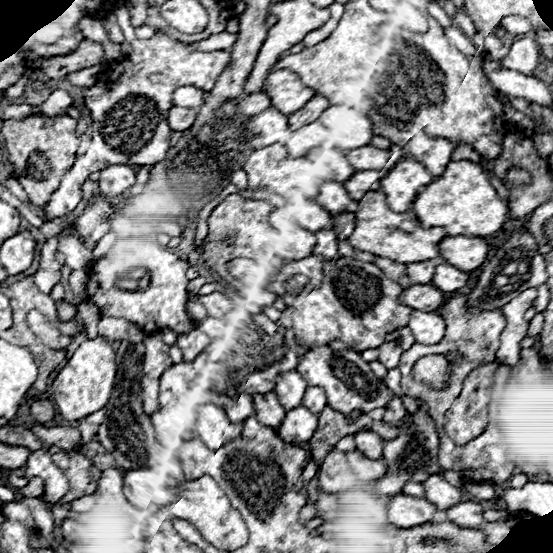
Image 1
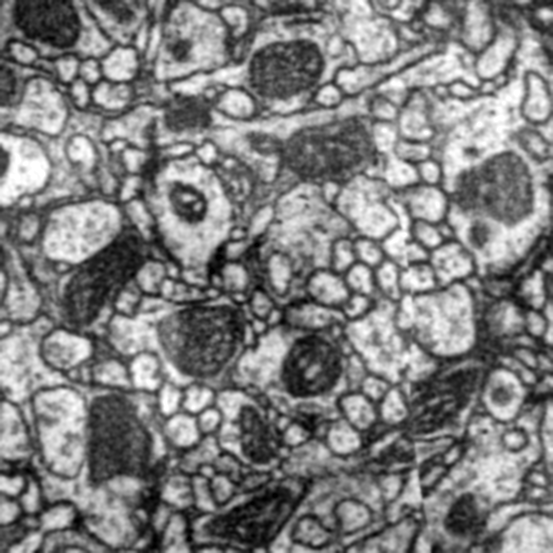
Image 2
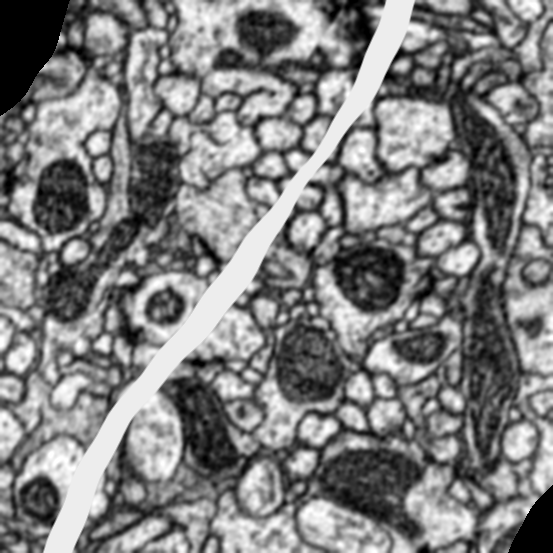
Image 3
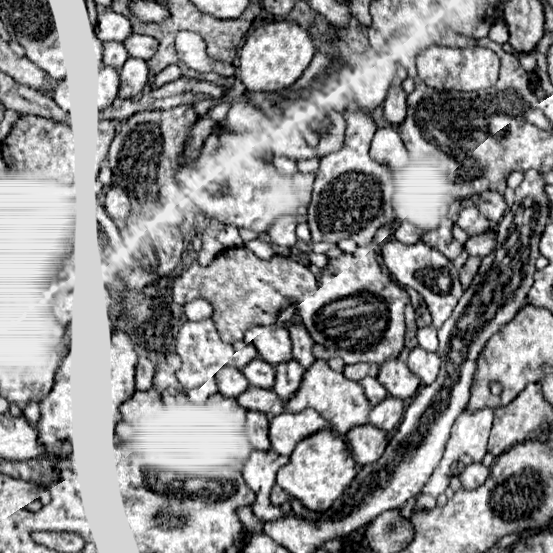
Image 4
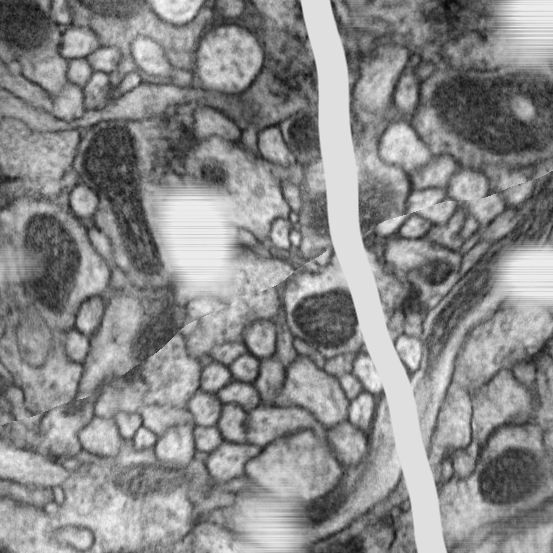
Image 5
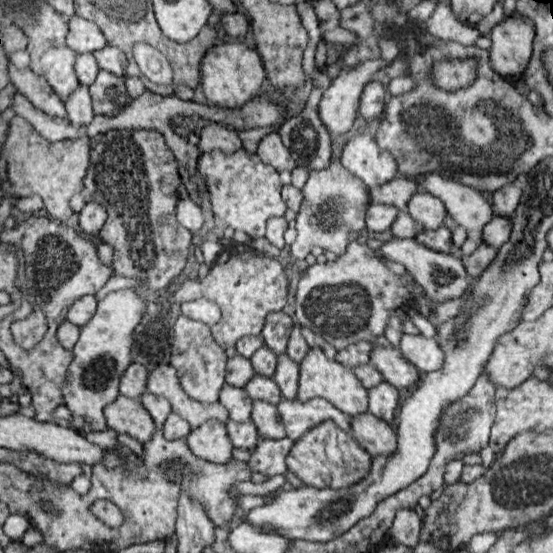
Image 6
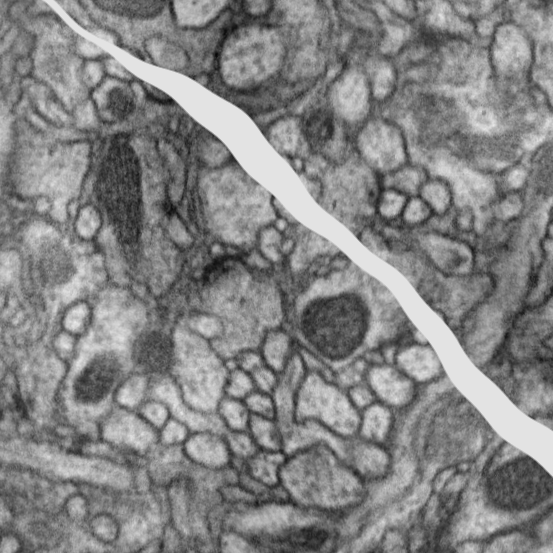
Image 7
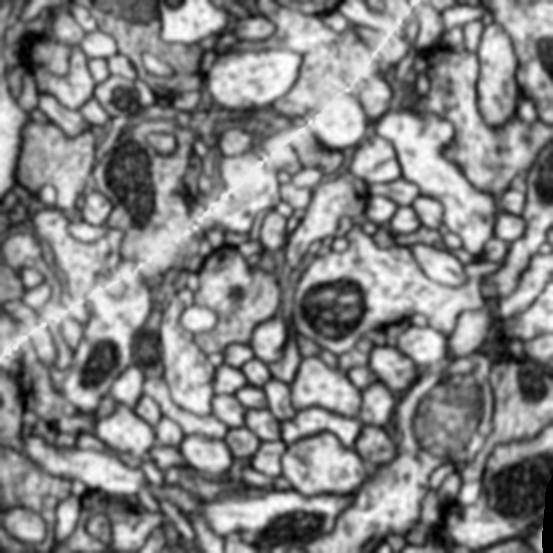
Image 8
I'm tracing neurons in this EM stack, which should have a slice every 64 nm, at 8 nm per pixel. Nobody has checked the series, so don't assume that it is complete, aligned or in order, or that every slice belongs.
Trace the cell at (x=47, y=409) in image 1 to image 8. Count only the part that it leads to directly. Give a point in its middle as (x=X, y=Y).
(x=254, y=29)

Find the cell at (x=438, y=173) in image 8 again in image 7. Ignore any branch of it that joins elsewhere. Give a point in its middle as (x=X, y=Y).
(x=473, y=190)

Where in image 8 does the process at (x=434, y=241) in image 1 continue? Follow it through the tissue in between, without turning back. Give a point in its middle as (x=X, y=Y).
(x=316, y=386)

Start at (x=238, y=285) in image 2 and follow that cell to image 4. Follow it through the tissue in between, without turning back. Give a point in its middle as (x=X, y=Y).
(x=282, y=233)

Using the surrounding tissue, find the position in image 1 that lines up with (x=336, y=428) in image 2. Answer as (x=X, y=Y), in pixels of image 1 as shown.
(x=416, y=323)

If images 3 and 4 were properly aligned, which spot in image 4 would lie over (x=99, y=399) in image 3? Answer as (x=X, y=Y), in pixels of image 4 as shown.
(x=224, y=57)

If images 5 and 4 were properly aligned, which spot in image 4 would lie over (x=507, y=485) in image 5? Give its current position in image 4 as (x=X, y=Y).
(x=516, y=502)

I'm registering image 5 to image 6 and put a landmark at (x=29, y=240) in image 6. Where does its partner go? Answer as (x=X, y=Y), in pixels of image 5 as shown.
(x=21, y=221)

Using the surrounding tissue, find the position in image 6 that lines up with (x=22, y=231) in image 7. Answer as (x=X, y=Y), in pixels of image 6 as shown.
(x=24, y=229)

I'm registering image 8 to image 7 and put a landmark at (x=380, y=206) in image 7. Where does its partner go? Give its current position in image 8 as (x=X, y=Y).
(x=370, y=208)

